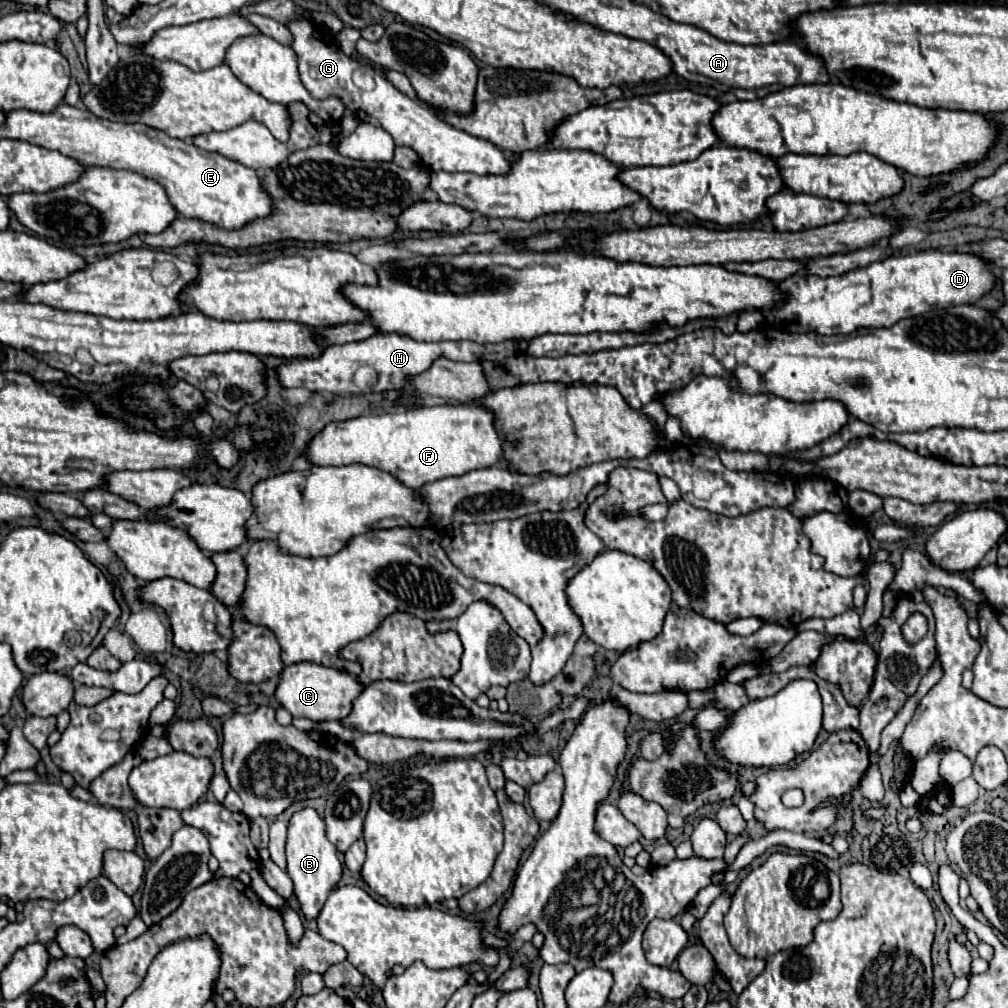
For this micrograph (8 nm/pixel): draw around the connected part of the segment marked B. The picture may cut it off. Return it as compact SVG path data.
M306 808L296 812L288 824L288 842L286 842L286 858L288 858L288 876L294 882L294 896L300 904L302 916L306 920L318 918L326 898L338 886L342 878L342 864L336 856L334 844L326 838L324 820L316 814L316 810Z

